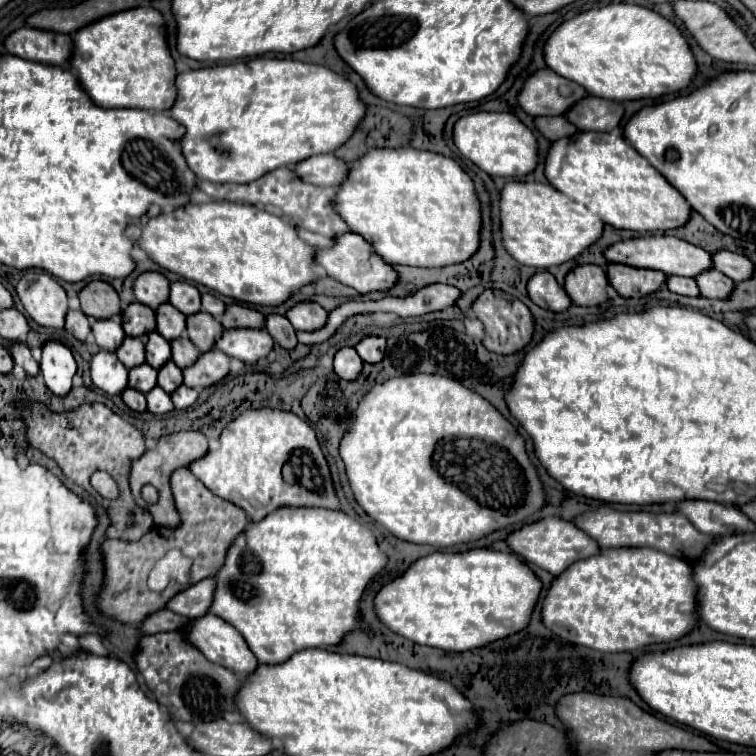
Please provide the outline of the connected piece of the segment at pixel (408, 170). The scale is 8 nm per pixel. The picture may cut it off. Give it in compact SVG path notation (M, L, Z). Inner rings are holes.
M414 147L368 149L356 163L348 163L346 179L336 187L332 207L354 233L376 247L376 255L392 265L446 267L466 261L478 249L480 209L474 183L454 159L432 151Z

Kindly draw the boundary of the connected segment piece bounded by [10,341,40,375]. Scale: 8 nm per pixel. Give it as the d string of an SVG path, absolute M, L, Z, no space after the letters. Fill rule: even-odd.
M14 341L14 343L10 345L10 355L12 355L14 363L20 365L20 367L24 367L24 371L26 371L28 375L36 375L36 373L40 371L36 359L30 355L30 349L28 349L28 345L26 345L24 341Z

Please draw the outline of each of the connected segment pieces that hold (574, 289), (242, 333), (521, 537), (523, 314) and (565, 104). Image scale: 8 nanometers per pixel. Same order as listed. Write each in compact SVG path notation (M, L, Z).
M578 265L564 277L564 289L576 305L598 305L606 301L606 283L606 273L598 265Z
M232 329L222 331L216 339L216 347L230 357L236 357L244 363L254 363L268 355L274 341L264 329Z
M544 517L540 521L522 525L520 529L514 529L512 533L508 533L506 543L516 555L524 557L528 563L534 563L536 567L552 575L562 573L572 561L586 559L598 551L598 545L588 535L584 535L584 531L580 531L576 525L560 517Z
M486 289L472 303L472 311L484 325L482 341L484 341L484 347L488 351L508 355L508 353L514 353L514 351L522 349L532 337L532 331L534 331L532 313L528 311L528 307L522 301L518 301L510 293L504 293L500 289Z
M540 69L522 81L516 101L528 115L562 115L584 95L586 91L576 83L550 69Z

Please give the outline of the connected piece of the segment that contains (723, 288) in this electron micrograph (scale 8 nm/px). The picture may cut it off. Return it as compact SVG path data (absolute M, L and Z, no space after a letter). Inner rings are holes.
M716 269L704 271L704 275L698 275L694 281L696 281L700 293L702 293L704 297L710 297L710 299L714 299L714 297L724 297L724 295L730 293L732 287L734 287L734 281L728 279L724 273L716 271Z

